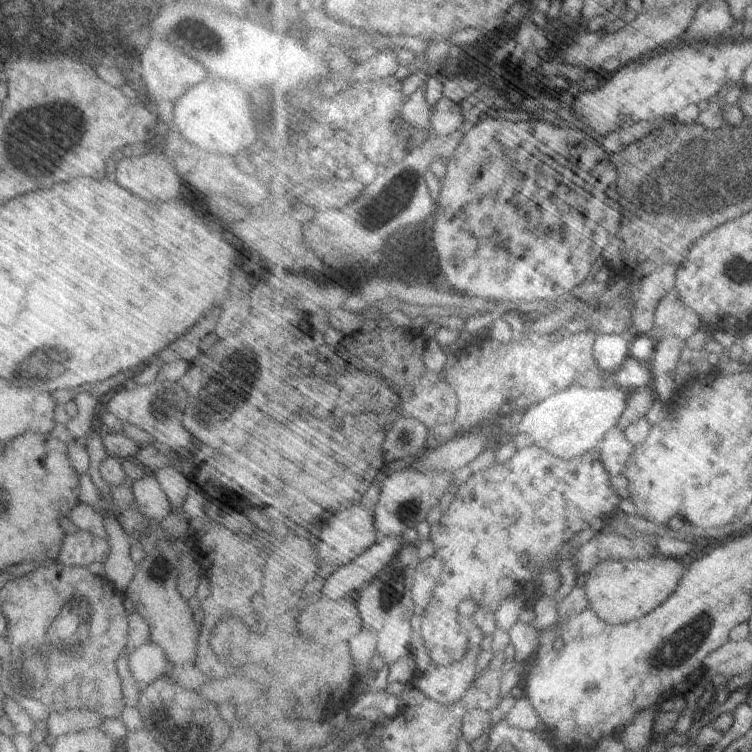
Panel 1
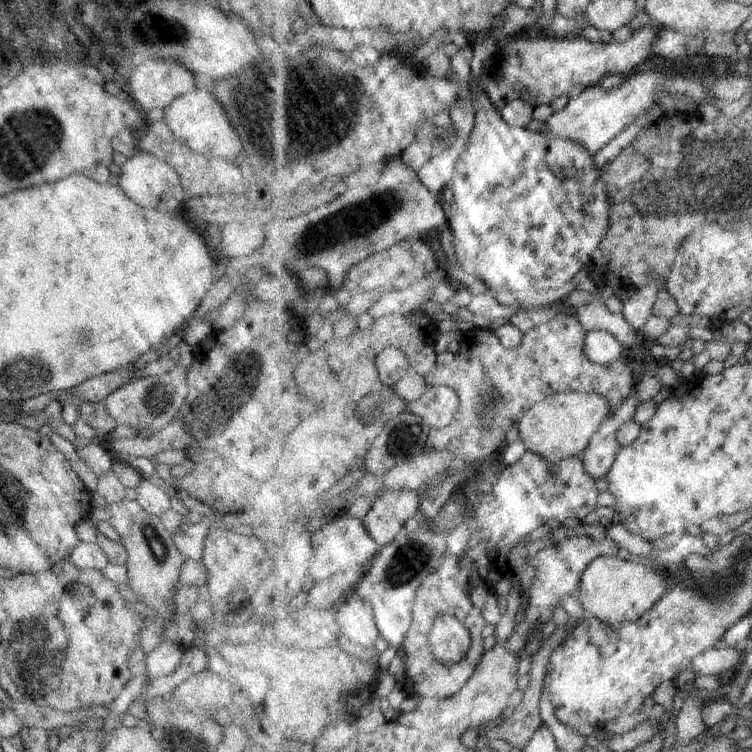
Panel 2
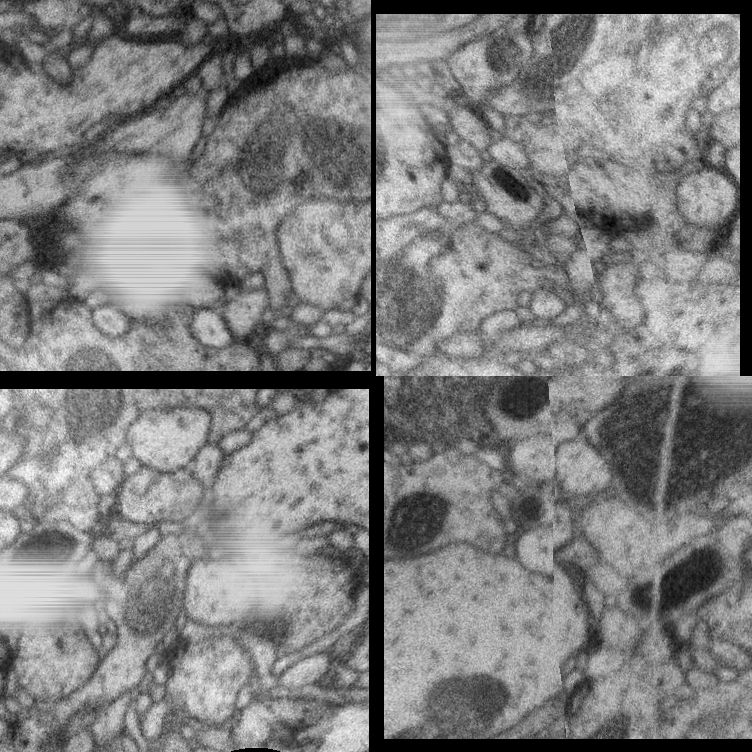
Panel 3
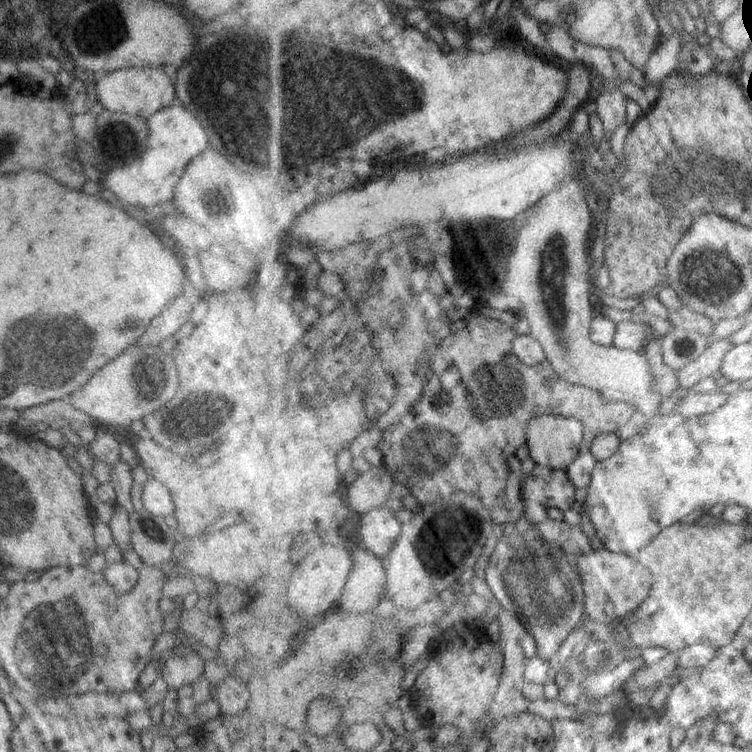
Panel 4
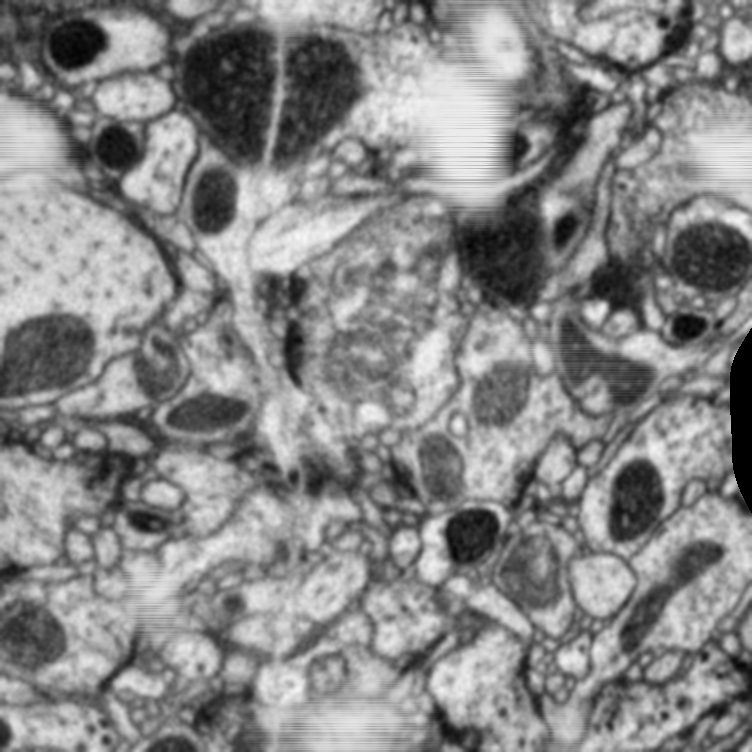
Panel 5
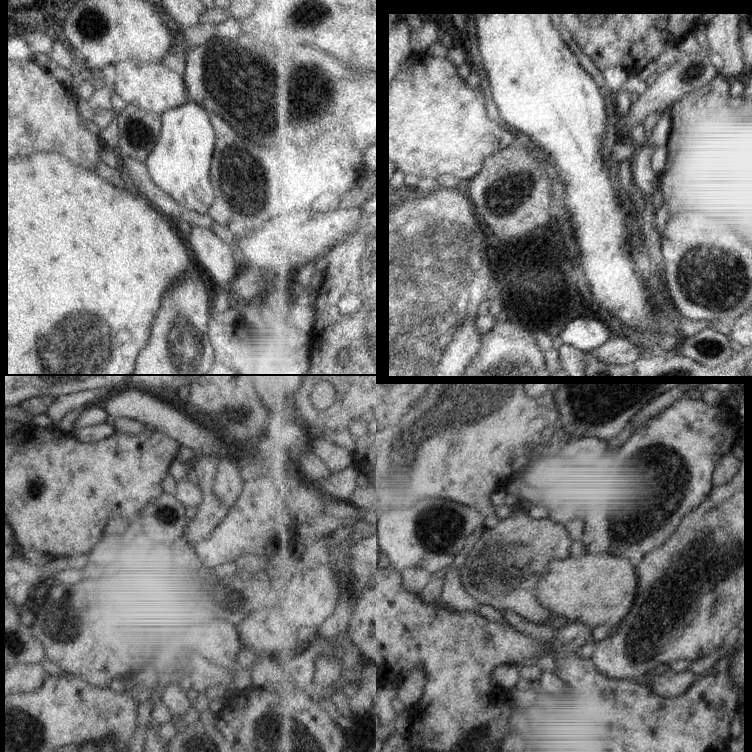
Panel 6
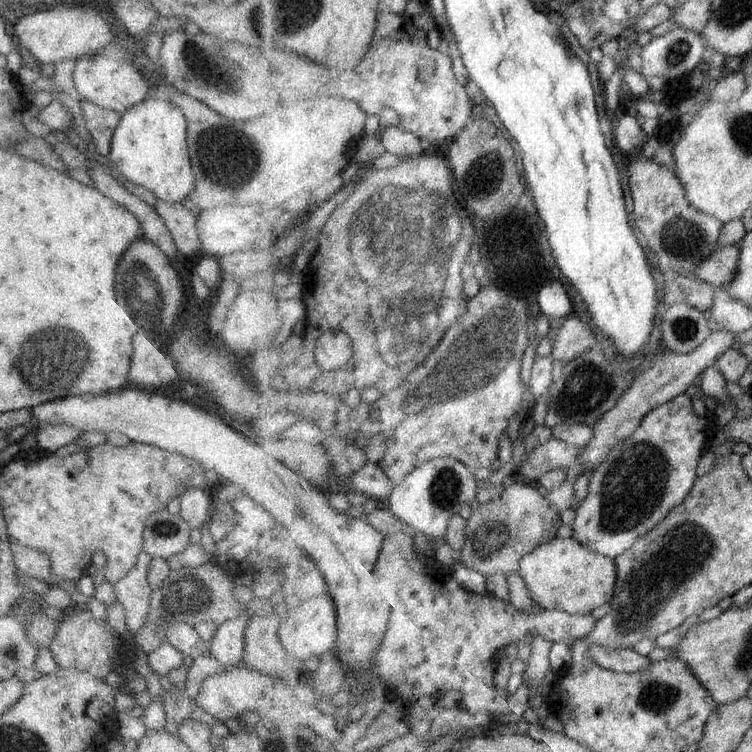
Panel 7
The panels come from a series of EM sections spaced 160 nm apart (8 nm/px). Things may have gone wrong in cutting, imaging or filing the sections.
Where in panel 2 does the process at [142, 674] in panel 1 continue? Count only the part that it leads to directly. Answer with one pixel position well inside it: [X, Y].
[159, 663]

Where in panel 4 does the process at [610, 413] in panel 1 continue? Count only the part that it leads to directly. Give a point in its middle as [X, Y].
[555, 442]

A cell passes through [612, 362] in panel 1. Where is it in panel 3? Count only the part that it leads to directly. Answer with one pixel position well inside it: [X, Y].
[212, 331]

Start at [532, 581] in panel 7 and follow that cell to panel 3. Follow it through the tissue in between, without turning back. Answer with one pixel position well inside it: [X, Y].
[216, 594]

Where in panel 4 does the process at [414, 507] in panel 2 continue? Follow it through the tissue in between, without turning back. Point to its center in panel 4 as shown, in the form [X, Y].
[379, 531]

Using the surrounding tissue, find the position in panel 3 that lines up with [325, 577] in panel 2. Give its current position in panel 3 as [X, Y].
[706, 215]

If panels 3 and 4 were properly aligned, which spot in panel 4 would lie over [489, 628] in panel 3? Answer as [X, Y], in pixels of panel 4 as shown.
[72, 271]

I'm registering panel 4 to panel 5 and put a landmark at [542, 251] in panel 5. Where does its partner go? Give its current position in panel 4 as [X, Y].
[544, 261]

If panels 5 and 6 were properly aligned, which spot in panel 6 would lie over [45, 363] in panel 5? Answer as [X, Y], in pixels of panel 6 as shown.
[79, 352]

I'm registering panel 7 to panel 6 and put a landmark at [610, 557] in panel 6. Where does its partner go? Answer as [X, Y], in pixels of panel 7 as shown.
[601, 544]

